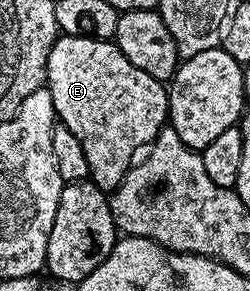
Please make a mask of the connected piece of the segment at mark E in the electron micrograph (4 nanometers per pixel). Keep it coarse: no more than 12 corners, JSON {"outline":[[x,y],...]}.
{"outline":[[60,36],[46,89],[113,191],[168,124],[114,40]]}

